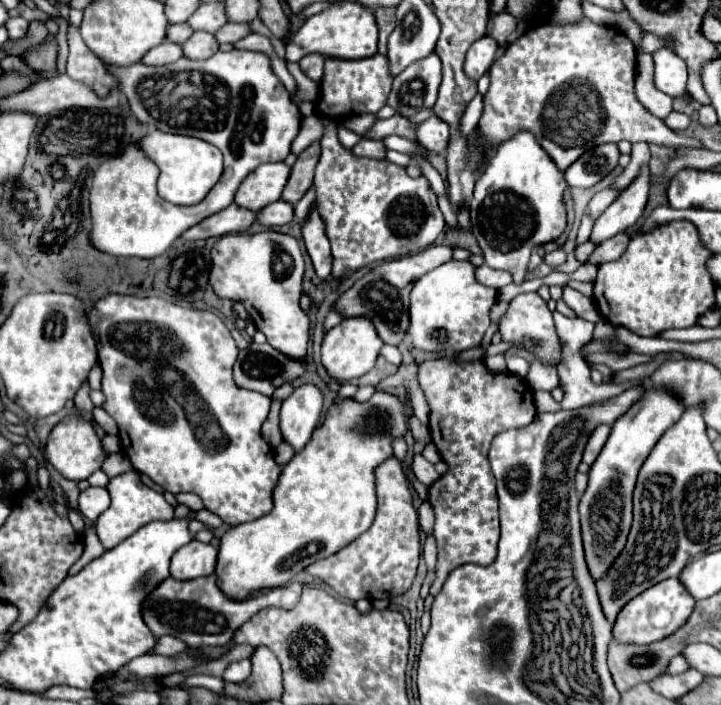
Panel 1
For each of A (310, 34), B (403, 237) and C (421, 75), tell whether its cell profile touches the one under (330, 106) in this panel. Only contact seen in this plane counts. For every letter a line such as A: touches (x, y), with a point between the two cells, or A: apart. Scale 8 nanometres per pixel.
A: touches (350, 61)
B: touches (330, 118)
C: touches (390, 90)

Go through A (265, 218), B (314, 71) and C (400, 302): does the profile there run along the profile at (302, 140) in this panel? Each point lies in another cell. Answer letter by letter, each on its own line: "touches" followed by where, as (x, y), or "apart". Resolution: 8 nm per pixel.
A: apart
B: apart
C: apart

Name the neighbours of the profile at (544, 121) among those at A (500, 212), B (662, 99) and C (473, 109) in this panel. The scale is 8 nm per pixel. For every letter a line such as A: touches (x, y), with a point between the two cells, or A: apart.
A: touches (537, 142)
B: touches (637, 97)
C: touches (481, 111)

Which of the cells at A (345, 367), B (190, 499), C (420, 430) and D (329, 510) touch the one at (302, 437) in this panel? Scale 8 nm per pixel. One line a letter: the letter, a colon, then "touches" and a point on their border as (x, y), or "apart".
A: apart
B: apart
C: apart
D: touches (312, 434)

